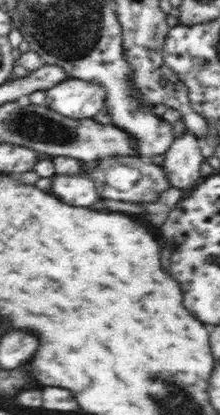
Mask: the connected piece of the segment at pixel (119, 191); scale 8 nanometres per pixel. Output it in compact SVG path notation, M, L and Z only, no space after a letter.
M114 156L113 158L100 158L90 169L90 177L94 182L98 197L126 203L154 203L160 199L160 195L170 189L163 166L143 161L136 156Z

